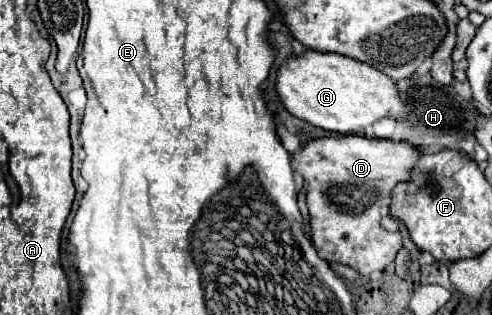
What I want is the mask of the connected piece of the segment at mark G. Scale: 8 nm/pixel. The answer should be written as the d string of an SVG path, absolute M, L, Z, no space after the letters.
M307 51L301 57L295 57L295 55L289 57L277 71L277 93L279 93L285 109L291 115L295 115L315 127L321 127L329 133L335 131L339 135L359 135L379 119L389 117L389 119L397 121L397 119L405 119L409 115L409 103L407 103L407 99L401 97L393 79L385 77L385 73L365 65L363 61L357 61L357 59L351 59L345 55L335 55L335 53Z

